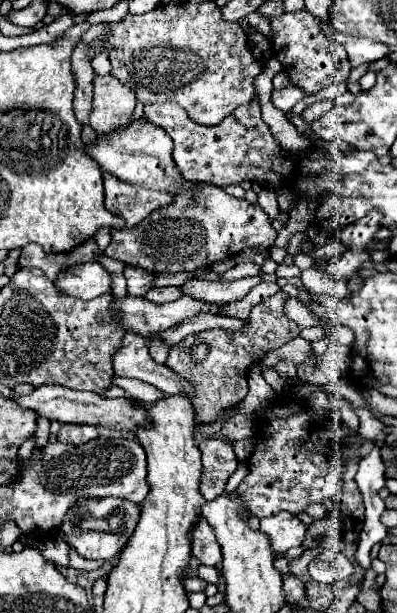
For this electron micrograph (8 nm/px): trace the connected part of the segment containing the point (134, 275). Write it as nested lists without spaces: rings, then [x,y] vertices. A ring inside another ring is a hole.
[[[126,265],[125,280],[127,280],[127,290],[131,296],[145,296],[151,288],[153,288],[153,280],[155,276],[141,270],[141,268],[133,268],[131,265]]]

